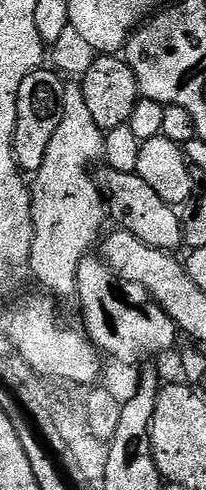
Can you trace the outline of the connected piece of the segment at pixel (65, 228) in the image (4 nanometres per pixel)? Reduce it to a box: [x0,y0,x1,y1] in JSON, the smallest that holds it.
[28,81,106,299]

